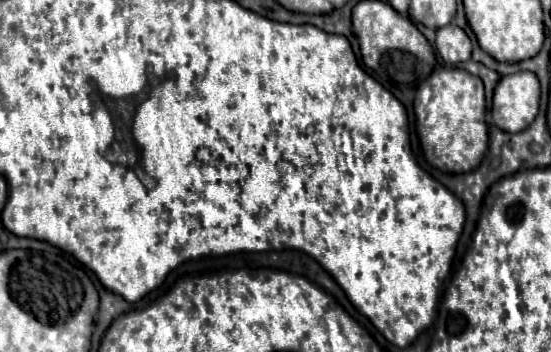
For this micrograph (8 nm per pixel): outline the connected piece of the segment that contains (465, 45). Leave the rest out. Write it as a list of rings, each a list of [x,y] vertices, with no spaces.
[[[447,24],[443,28],[437,28],[435,46],[441,58],[449,64],[465,62],[471,58],[471,40],[457,24]]]

